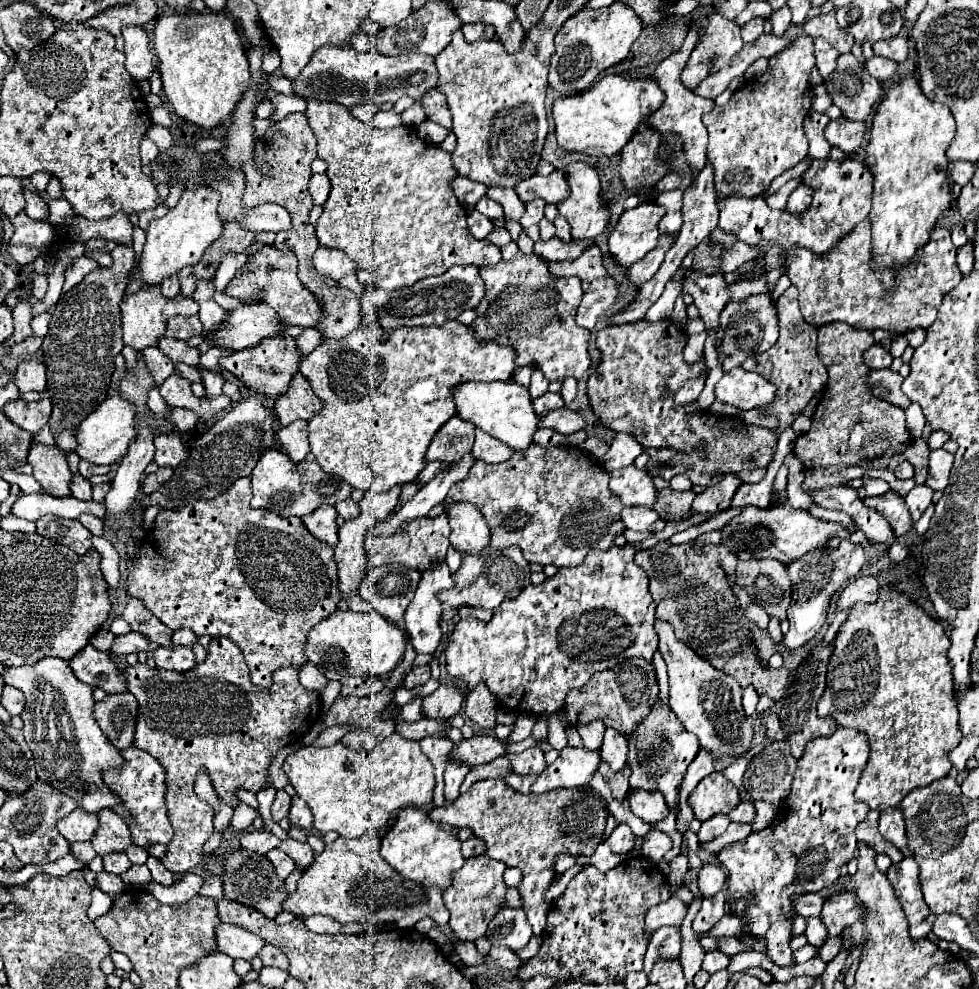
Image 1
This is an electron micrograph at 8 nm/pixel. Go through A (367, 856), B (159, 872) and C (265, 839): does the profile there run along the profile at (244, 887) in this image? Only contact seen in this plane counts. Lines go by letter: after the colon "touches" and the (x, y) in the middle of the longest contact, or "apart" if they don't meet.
A: touches (283, 902)
B: apart
C: touches (252, 852)

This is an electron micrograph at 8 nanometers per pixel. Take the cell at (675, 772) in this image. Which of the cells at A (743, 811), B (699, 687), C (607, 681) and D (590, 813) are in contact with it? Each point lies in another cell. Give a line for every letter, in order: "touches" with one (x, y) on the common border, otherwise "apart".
A: apart
B: touches (684, 727)
C: touches (644, 719)
D: apart

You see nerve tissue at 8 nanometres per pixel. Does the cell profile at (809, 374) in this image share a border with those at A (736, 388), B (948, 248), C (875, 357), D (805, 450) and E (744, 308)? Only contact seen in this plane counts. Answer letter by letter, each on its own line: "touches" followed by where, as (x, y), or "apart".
A: touches (767, 381)
B: touches (800, 309)
C: apart
D: touches (821, 360)
E: touches (775, 340)

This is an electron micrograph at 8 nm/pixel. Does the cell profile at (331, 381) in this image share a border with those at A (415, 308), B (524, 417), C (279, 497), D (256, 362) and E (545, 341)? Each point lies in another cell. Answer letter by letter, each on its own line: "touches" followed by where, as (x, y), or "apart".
A: touches (408, 326)
B: touches (473, 381)
C: touches (334, 473)
D: touches (299, 364)
E: touches (500, 342)

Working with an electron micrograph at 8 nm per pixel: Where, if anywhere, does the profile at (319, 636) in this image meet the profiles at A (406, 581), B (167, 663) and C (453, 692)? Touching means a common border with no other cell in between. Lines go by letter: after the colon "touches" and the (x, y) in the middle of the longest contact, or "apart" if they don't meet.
A: touches (386, 617)
B: apart
C: apart

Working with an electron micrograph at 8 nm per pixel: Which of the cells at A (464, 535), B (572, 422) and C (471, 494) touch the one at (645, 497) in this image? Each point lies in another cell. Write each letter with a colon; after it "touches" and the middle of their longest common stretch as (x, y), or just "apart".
A: apart
B: apart
C: touches (613, 492)

